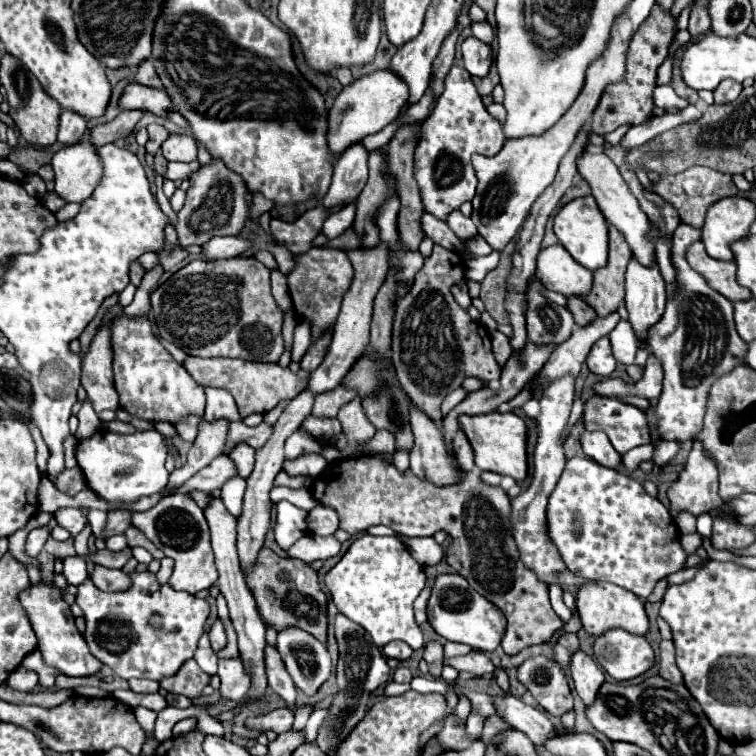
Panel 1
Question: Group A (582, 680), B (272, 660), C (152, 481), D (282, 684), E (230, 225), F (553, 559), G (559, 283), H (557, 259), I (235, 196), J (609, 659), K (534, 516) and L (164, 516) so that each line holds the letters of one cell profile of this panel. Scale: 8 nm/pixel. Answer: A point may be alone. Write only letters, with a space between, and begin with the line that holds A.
A
B D
C
E I
F K
G H
J
L

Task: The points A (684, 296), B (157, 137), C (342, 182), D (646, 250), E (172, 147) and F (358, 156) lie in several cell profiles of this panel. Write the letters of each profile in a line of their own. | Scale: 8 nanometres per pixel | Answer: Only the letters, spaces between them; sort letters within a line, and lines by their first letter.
A
B
C F
D
E

